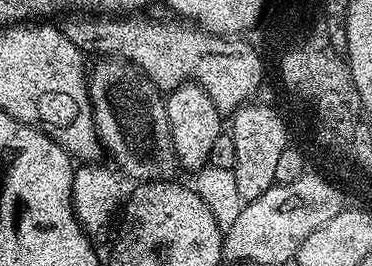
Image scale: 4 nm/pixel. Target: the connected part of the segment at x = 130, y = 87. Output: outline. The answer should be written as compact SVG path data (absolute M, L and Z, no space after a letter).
M100 59L97 60L97 65L92 73L90 73L89 78L89 92L88 99L92 106L92 121L96 125L96 136L106 153L116 160L115 168L119 170L125 178L133 177L133 182L143 183L145 181L166 181L177 176L178 166L176 163L176 156L174 155L174 143L170 139L170 127L168 126L168 116L166 115L166 101L162 96L161 90L157 89L156 84L150 80L150 78L145 77L135 65L129 65L126 61L121 61L119 59Z

